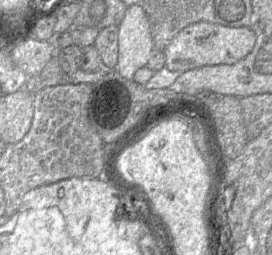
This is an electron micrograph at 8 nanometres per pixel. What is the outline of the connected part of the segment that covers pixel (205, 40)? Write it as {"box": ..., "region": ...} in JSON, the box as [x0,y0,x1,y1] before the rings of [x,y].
{"box":[163,21,256,72],"region":[[[200,21],[179,31],[163,50],[165,67],[174,72],[185,72],[202,66],[235,64],[253,49],[256,35],[250,27],[228,27]]]}

